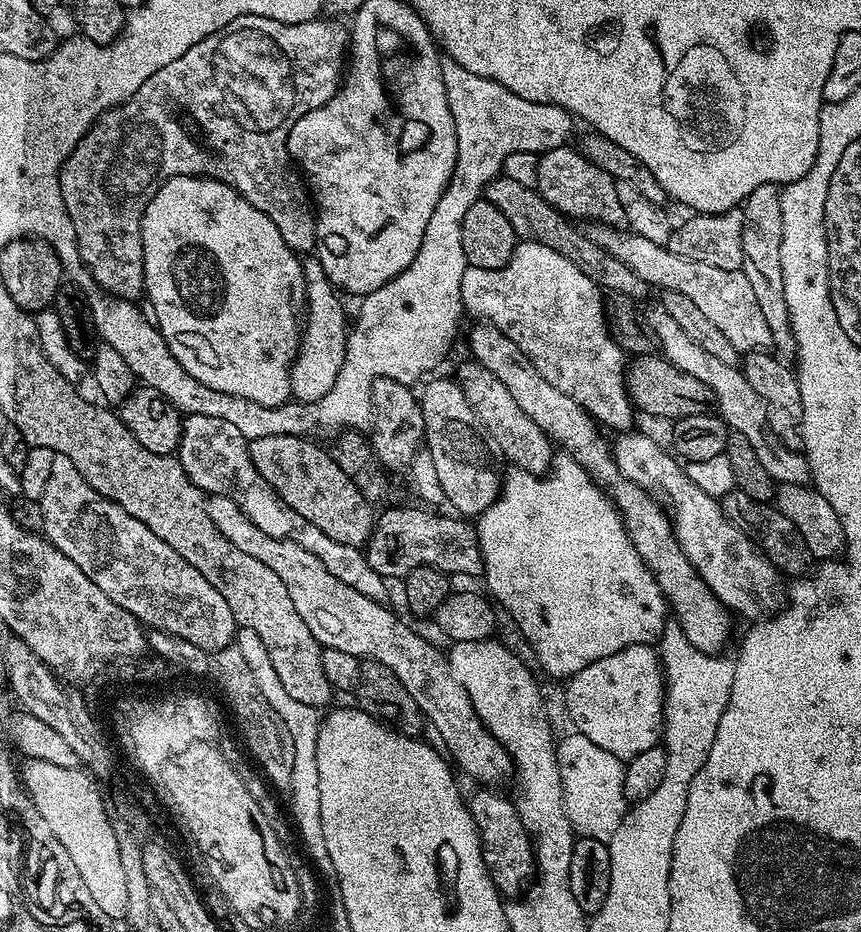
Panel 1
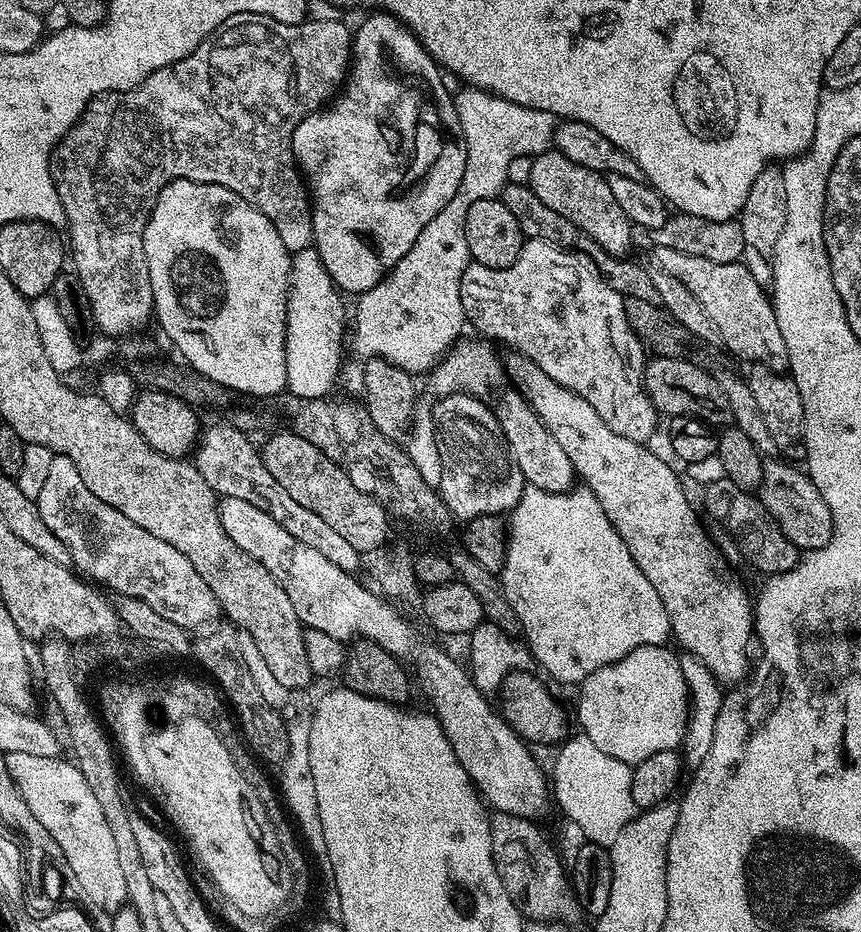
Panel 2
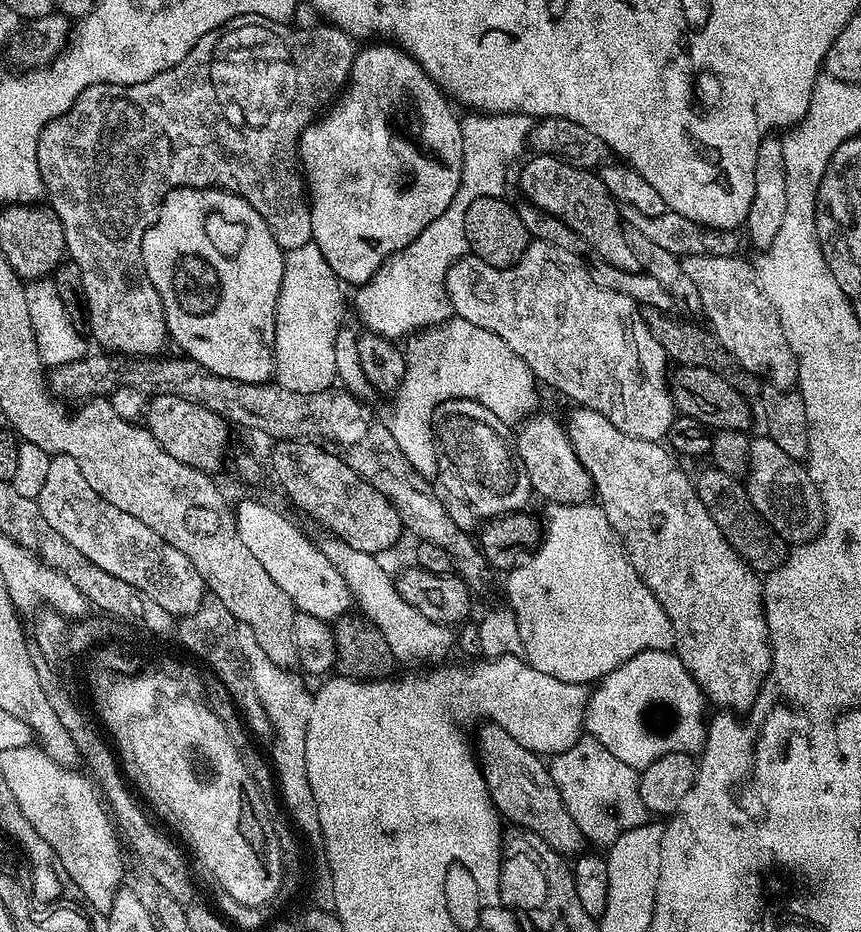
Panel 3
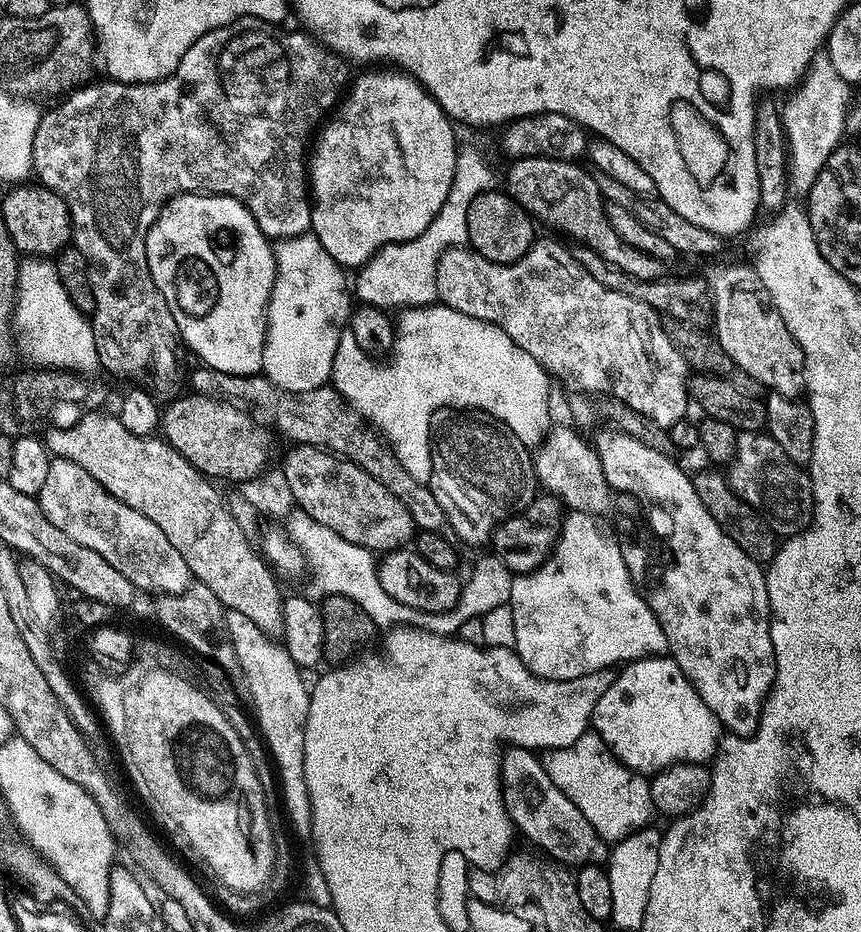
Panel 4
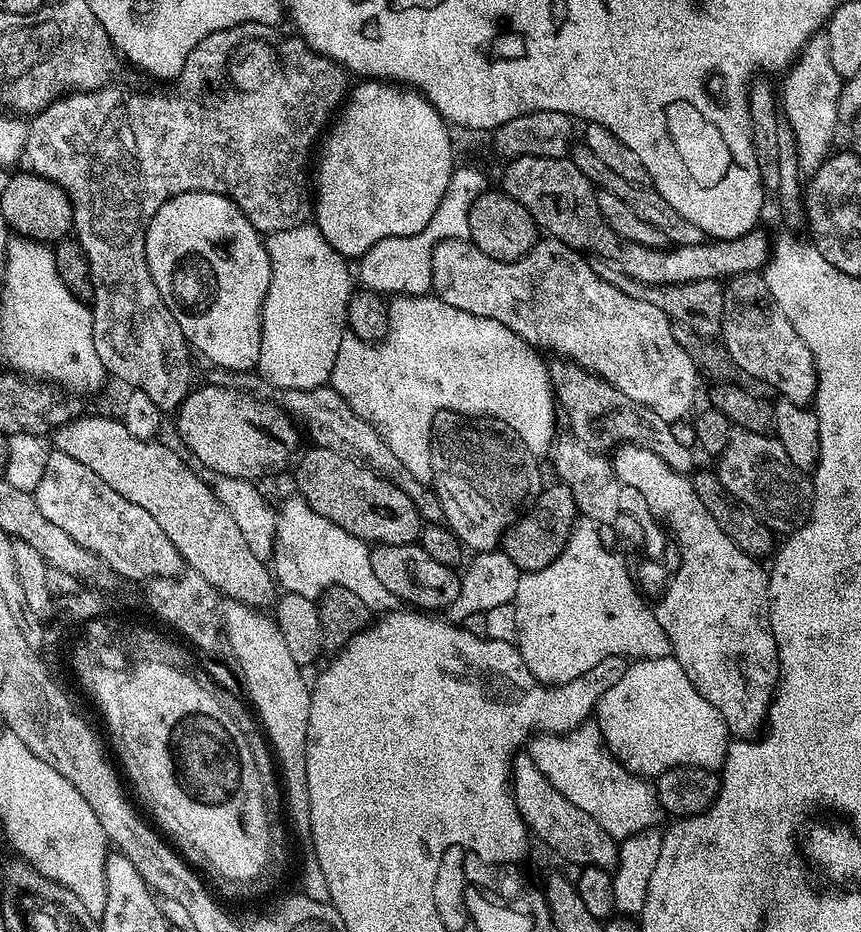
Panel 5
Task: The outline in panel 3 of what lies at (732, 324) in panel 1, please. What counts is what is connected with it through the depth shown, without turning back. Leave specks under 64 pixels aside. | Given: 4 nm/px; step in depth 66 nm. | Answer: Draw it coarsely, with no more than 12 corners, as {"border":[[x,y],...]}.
{"border":[[685,256],[703,315],[730,355],[771,387],[800,364],[757,269]]}

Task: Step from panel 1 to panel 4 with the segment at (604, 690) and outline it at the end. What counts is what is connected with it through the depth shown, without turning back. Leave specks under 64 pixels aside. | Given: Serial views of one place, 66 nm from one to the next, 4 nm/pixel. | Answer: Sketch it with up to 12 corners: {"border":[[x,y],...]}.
{"border":[[675,660],[623,665],[591,727],[626,767],[707,765],[722,725]]}

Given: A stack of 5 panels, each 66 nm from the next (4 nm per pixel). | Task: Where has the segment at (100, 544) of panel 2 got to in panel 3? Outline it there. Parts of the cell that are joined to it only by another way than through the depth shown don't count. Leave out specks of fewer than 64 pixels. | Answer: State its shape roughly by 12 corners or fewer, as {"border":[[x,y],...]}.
{"border":[[52,456],[50,526],[171,616],[205,600],[186,554]]}

